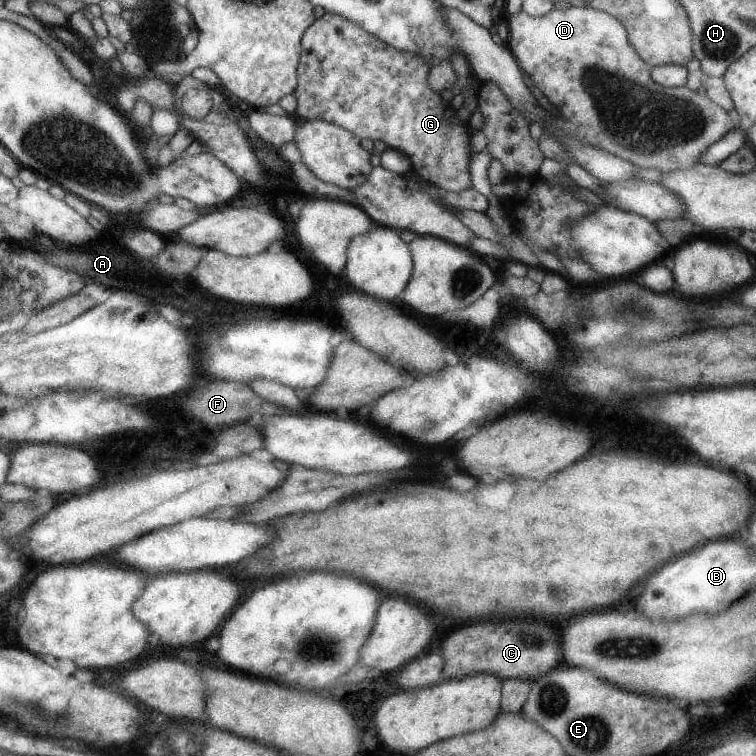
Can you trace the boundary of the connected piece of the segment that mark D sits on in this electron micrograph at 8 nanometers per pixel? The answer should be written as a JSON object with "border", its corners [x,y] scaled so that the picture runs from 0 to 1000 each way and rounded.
{"border":[[[775,7],[769,11],[753,9],[747,13],[729,13],[725,19],[713,22],[702,22],[696,17],[688,15],[685,19],[671,21],[671,34],[673,40],[673,52],[671,52],[671,62],[677,74],[683,78],[683,82],[688,87],[688,91],[694,95],[702,104],[705,104],[706,112],[716,120],[726,136],[729,136],[739,148],[739,153],[729,153],[726,148],[722,148],[725,163],[729,163],[735,175],[729,179],[718,172],[718,177],[712,185],[712,193],[717,206],[721,210],[731,212],[739,218],[746,220],[755,213],[754,208],[747,202],[746,194],[735,185],[737,179],[747,179],[749,181],[762,181],[765,185],[772,187],[780,193],[792,196],[802,200],[804,204],[816,206],[817,209],[831,213],[841,222],[866,222],[874,229],[882,229],[884,226],[905,225],[919,218],[927,201],[935,197],[940,190],[952,185],[964,173],[975,171],[975,165],[970,165],[962,148],[944,138],[927,119],[914,120],[907,114],[901,115],[877,115],[868,111],[860,103],[860,93],[848,81],[848,77],[837,67],[837,63],[832,60],[828,41],[825,36],[811,21],[802,19],[796,15],[790,15],[776,9]]]}

